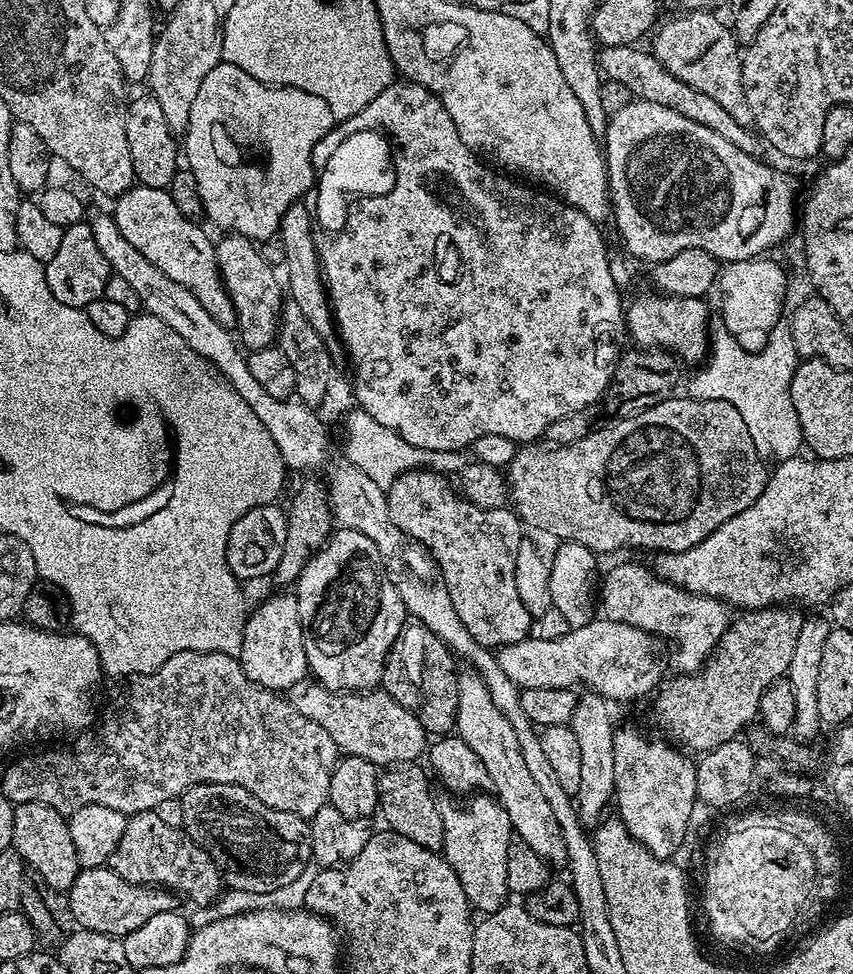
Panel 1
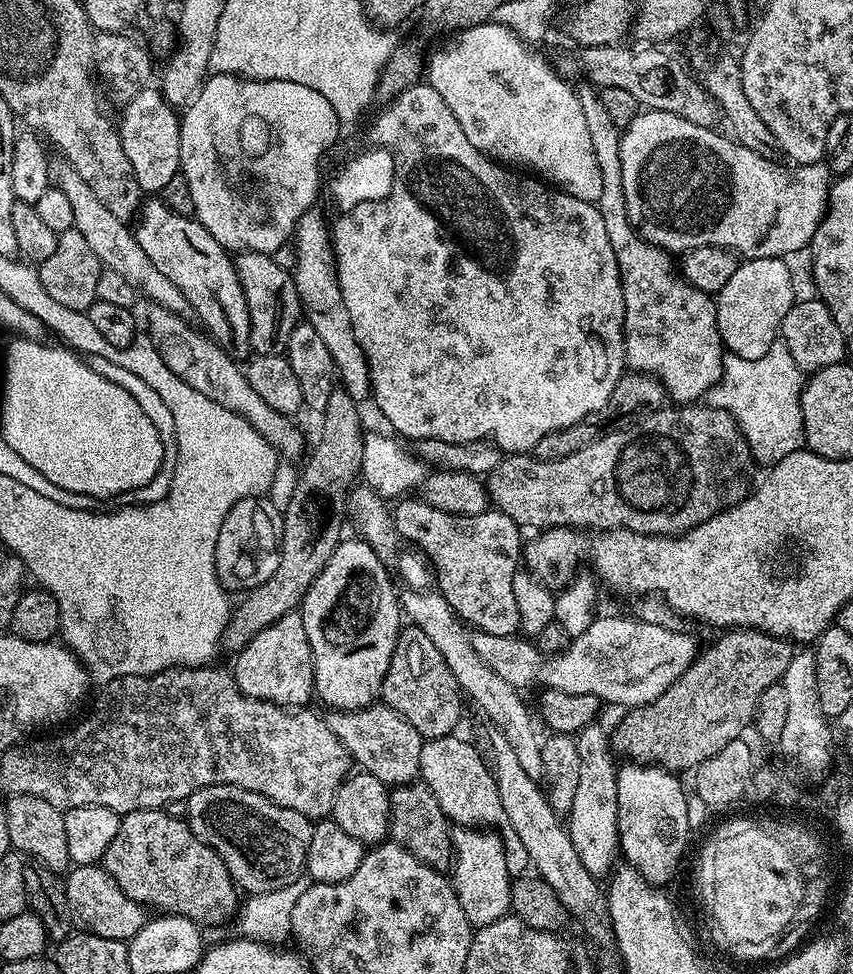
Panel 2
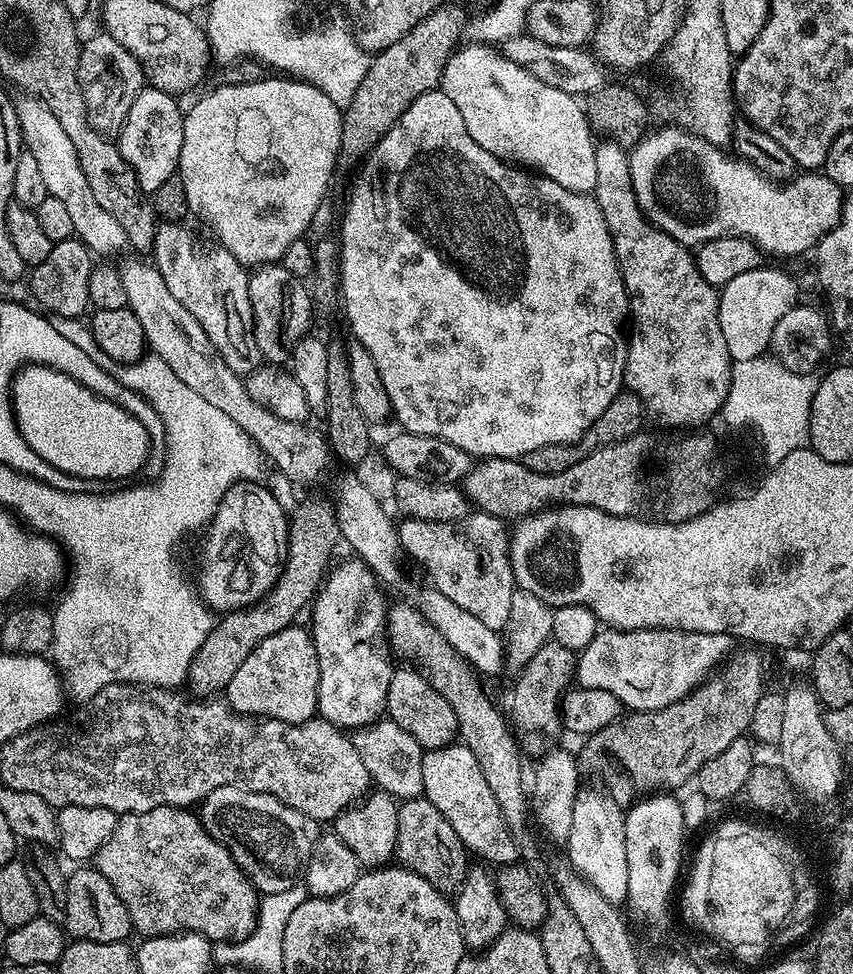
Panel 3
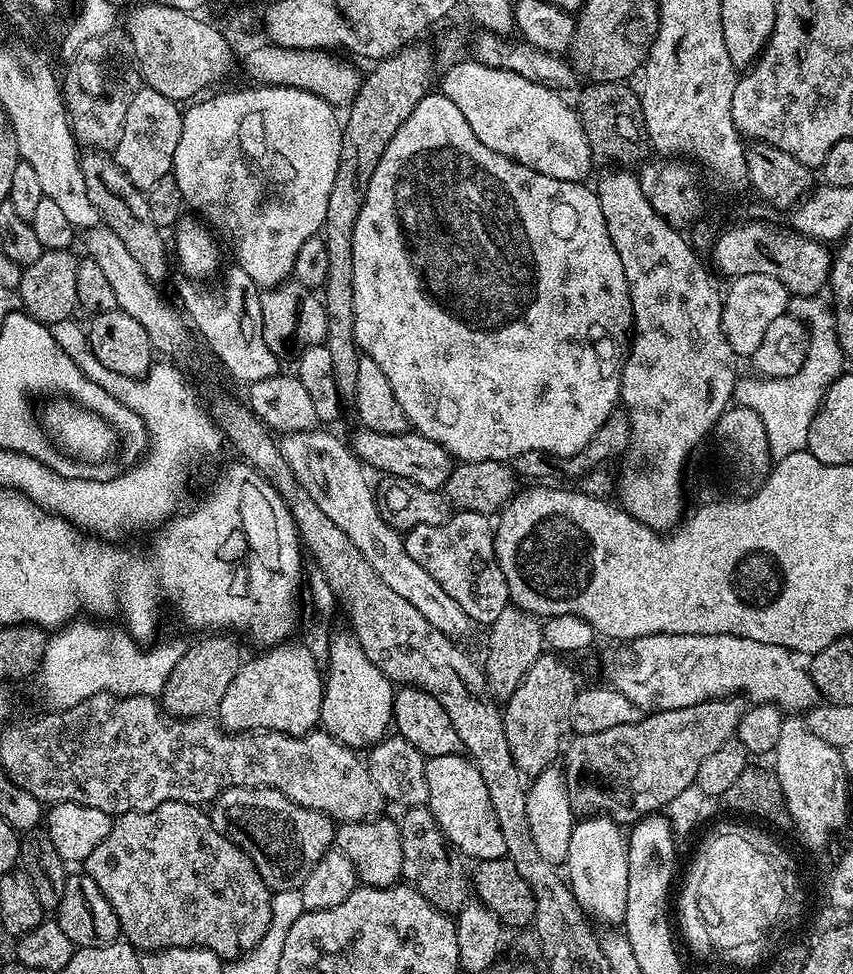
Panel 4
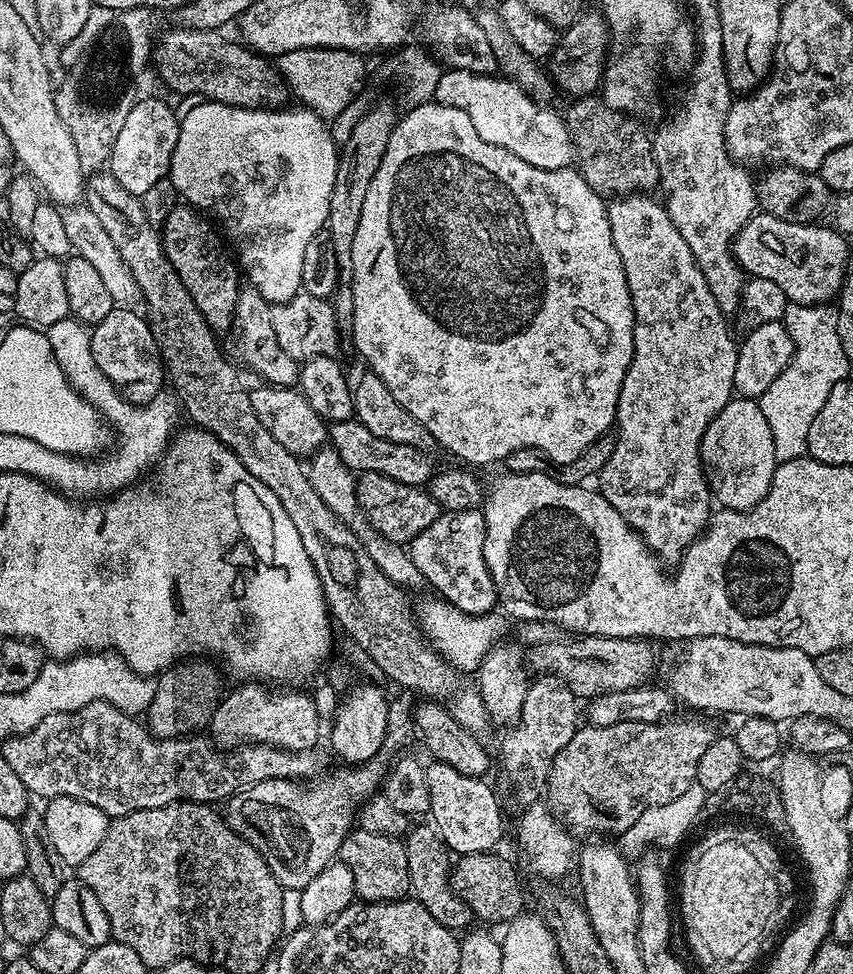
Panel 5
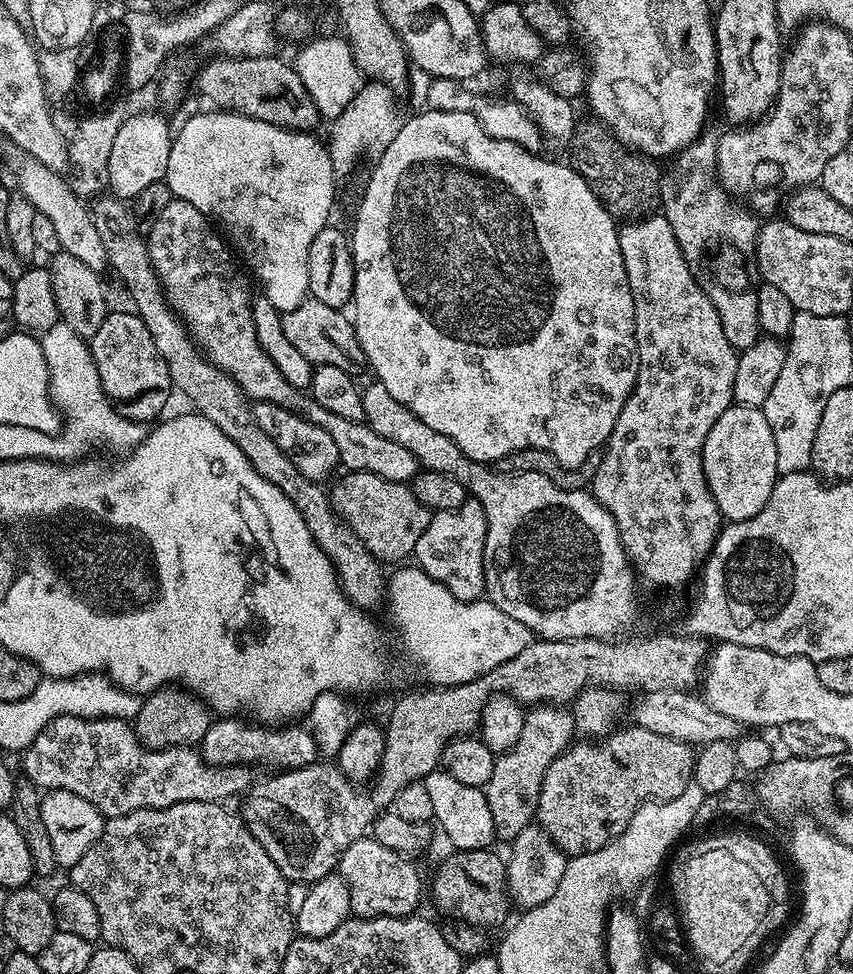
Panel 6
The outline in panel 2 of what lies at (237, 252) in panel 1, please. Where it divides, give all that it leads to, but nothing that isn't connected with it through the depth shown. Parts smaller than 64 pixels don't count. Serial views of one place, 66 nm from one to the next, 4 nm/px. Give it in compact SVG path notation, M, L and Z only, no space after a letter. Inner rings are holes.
M242 252L235 257L236 273L246 294L250 314L250 346L257 356L281 355L282 342L287 341L290 330L301 323L302 309L292 272L280 268L272 254L267 252Z

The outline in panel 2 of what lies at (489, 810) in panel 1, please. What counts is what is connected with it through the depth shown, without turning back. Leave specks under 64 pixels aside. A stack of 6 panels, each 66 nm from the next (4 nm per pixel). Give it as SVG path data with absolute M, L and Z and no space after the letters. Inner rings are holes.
M457 827L452 832L452 851L454 859L450 879L458 894L458 902L473 929L485 928L490 922L509 915L513 877L507 872L501 837L483 827Z

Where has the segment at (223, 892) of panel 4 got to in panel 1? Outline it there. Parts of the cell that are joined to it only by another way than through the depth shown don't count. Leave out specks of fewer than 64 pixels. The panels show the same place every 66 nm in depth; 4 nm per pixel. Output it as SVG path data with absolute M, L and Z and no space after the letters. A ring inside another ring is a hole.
M159 811L136 812L128 817L126 830L114 854L110 867L118 878L126 878L131 884L147 884L153 888L167 888L181 897L193 900L196 904L208 904L220 899L222 895L222 873L215 862L188 837L183 827L167 824Z

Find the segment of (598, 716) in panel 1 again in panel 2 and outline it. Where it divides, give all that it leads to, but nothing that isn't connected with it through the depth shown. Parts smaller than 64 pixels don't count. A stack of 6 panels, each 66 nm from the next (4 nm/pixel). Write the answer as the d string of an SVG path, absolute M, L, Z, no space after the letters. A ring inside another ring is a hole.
M600 722L586 725L581 732L575 733L574 739L578 746L578 786L574 790L574 802L566 813L566 827L574 850L578 850L578 858L582 858L582 866L586 866L592 876L604 878L613 871L620 852L618 760L615 760L609 729L604 729Z

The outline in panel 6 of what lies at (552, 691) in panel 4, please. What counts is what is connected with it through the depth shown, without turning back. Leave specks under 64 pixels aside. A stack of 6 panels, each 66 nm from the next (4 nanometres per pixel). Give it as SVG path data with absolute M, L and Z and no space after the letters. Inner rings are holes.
M535 705L525 713L518 741L507 752L497 755L490 782L484 787L487 806L490 807L490 816L499 839L510 842L526 825L533 823L546 770L554 758L571 745L575 732L575 720L565 707Z

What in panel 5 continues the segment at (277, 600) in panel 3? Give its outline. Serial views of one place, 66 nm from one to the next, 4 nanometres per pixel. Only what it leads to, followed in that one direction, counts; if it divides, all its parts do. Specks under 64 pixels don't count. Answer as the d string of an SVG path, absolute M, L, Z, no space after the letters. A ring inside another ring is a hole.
M204 658L177 662L155 677L154 702L150 702L146 713L146 727L157 740L176 740L180 736L200 734L207 729L222 699L222 672L217 665L216 669L212 664L215 663Z

